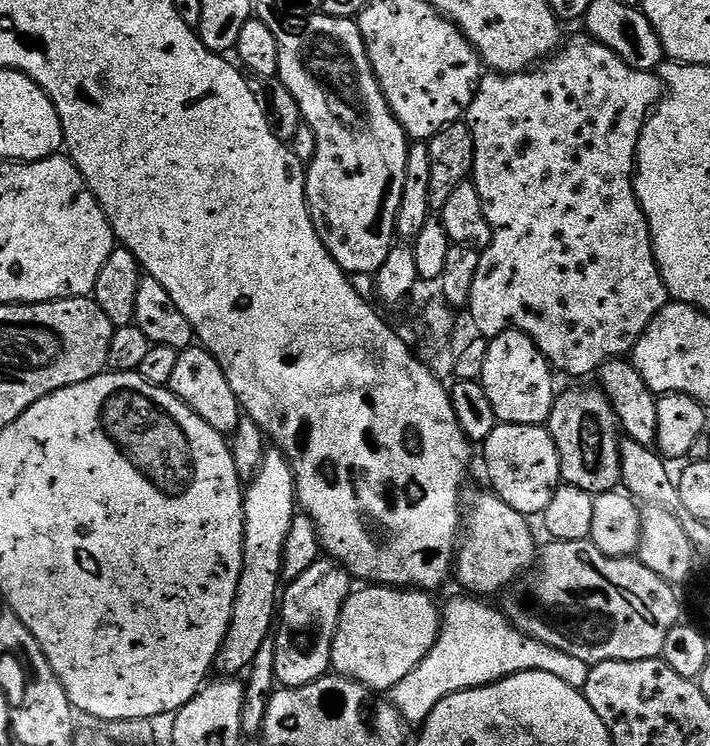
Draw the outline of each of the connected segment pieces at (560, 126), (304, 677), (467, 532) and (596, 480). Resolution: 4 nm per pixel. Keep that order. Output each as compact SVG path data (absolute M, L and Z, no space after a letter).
M587 34L576 36L572 41L565 43L563 47L552 53L539 66L533 67L526 72L513 72L511 74L484 74L480 77L480 84L476 87L476 96L470 102L466 113L466 123L472 137L474 138L474 166L472 167L471 183L475 184L478 190L478 198L482 198L482 210L486 210L486 222L490 222L492 227L492 244L489 248L483 249L478 262L478 270L474 274L474 290L470 290L470 302L467 306L467 311L472 312L472 320L476 323L476 328L481 337L491 338L510 331L511 328L516 328L520 332L525 332L531 340L536 343L538 350L557 373L565 372L568 376L588 376L599 373L602 367L608 360L624 358L632 351L632 347L638 342L638 338L646 330L646 326L650 326L652 319L664 309L665 304L669 303L670 297L666 286L662 282L662 274L656 265L656 256L652 252L652 235L648 229L648 220L644 217L642 206L636 197L636 185L634 183L634 169L636 167L636 147L640 141L640 135L644 129L644 123L648 117L652 115L654 109L659 105L662 97L665 95L666 88L662 83L659 75L656 72L643 72L642 70L634 70L630 66L626 66L626 62L622 62L622 58L618 58L618 54L614 54L614 50L610 50L606 46L602 46L598 41L592 39Z
M331 558L316 560L310 570L283 589L278 604L278 627L274 632L274 674L280 688L306 686L329 675L340 611L353 591L354 580L348 569Z
M485 490L481 496L472 500L472 505L467 505L466 519L462 524L462 539L458 544L458 551L454 561L454 580L461 584L461 589L475 594L480 598L492 598L495 594L503 593L504 589L521 575L522 570L527 570L535 565L538 559L538 543L532 533L529 517L518 510L514 510L502 498L491 490Z
M599 387L561 391L552 404L546 427L558 450L560 478L563 483L578 486L578 490L591 492L595 497L601 496L603 492L615 492L621 487L621 437L618 435L616 411L606 393Z

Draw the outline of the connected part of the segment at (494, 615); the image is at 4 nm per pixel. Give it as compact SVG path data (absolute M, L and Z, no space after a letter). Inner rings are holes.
M460 594L440 614L440 633L426 658L390 690L392 705L402 714L405 725L423 725L430 718L434 706L455 692L481 688L519 672L545 672L562 678L566 686L584 689L588 681L589 664L566 650L546 646L538 638L526 636L504 616L503 611L491 608L491 603L472 594Z

